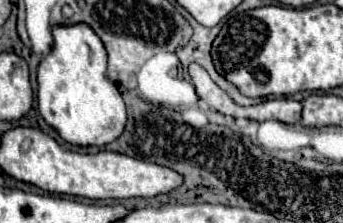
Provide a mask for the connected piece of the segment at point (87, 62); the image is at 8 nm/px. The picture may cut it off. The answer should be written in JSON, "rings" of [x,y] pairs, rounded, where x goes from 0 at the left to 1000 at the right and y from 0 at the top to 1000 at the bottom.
{"rings":[[[254,103],[155,112],[155,211],[114,283],[108,453],[120,525],[213,650],[312,650],[364,570],[364,462],[341,390],[312,354],[312,229],[289,157]]]}

